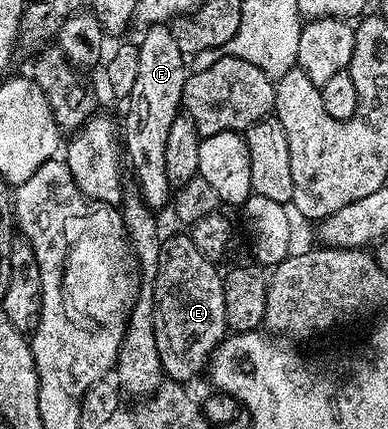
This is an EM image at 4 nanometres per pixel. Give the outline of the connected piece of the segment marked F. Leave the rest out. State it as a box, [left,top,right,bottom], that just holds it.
[124,23,188,210]

